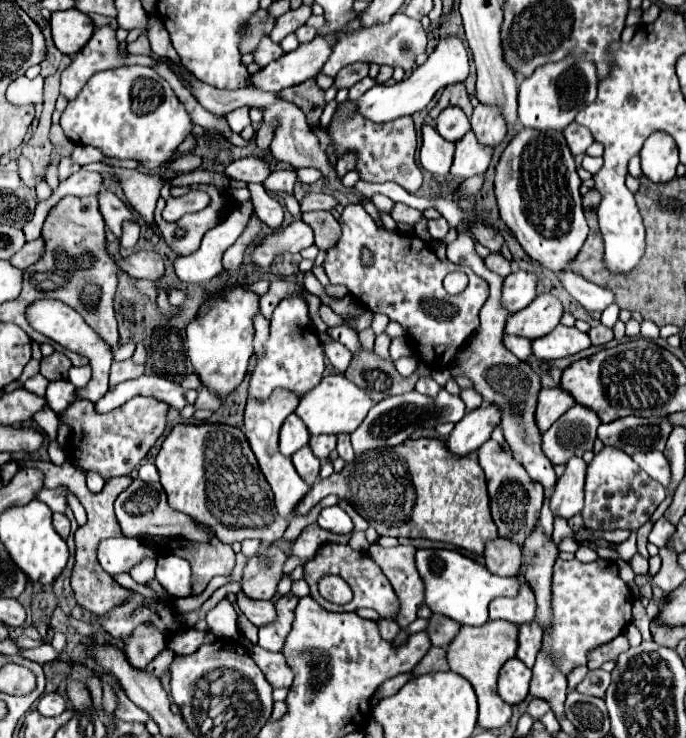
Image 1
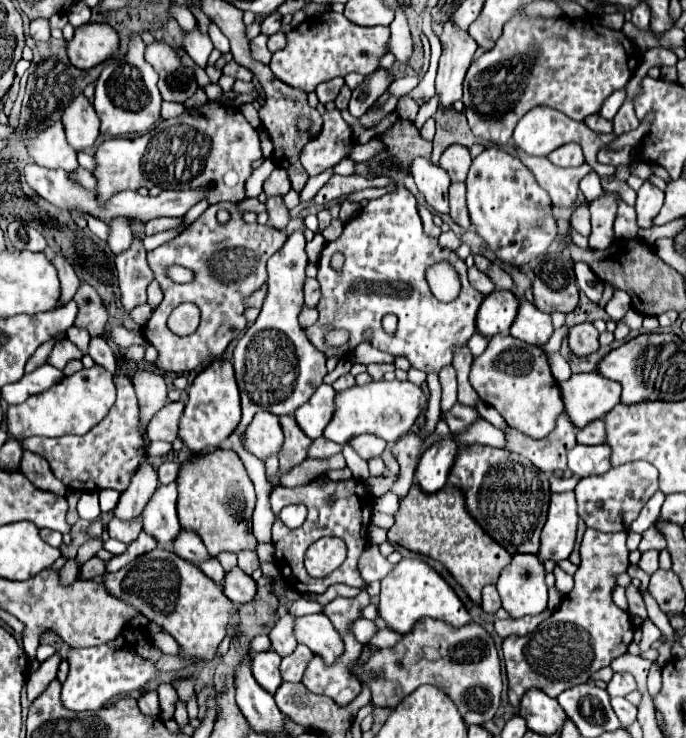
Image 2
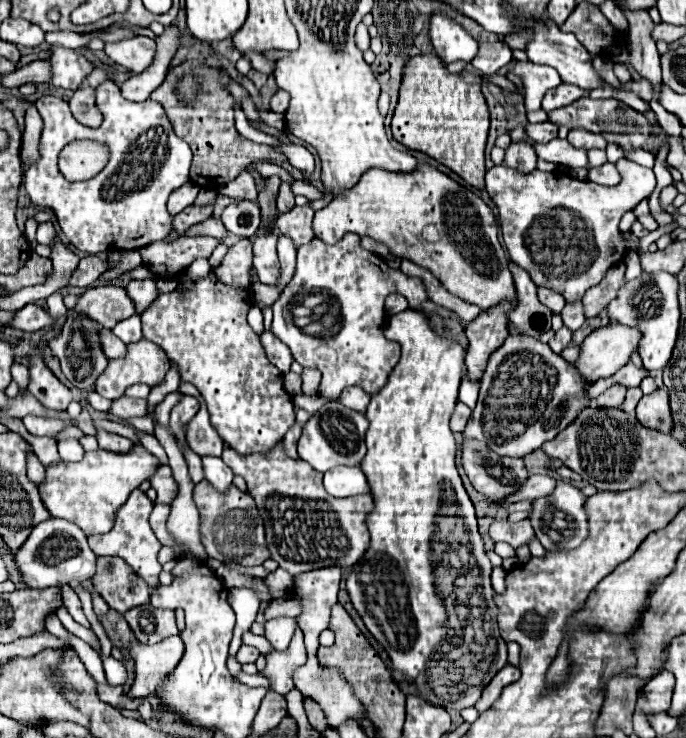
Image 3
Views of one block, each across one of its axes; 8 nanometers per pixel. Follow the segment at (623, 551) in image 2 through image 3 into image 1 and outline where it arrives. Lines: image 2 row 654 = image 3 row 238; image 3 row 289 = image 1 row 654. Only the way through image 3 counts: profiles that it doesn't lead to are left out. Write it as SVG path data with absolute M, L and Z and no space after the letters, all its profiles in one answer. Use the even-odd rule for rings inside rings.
M556 560L552 578L552 622L544 638L546 650L552 654L552 664L562 674L570 674L576 666L588 664L590 650L608 644L632 620L632 594L628 584L618 574L618 564L612 560L594 560L582 564L578 560Z

